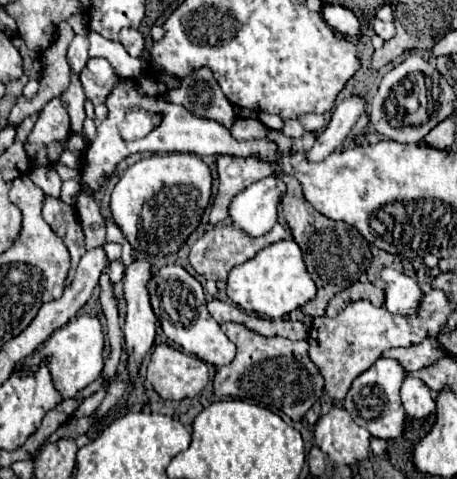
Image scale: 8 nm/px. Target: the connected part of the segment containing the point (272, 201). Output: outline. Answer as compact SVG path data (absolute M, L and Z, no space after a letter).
M270 175L250 187L246 187L230 205L232 225L238 225L252 237L268 233L277 223L277 211L286 185L278 175Z

